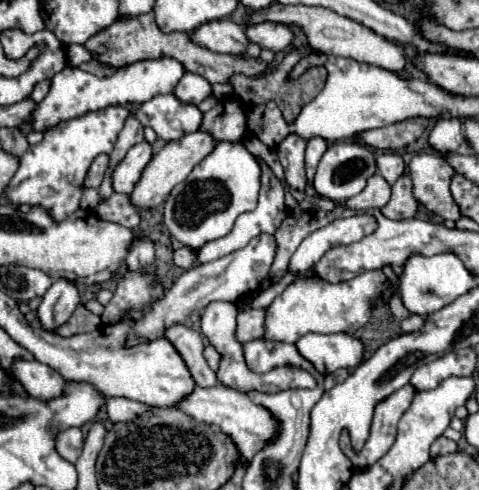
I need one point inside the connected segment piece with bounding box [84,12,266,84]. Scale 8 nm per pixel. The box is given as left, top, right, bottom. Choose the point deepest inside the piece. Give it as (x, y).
(128, 40)

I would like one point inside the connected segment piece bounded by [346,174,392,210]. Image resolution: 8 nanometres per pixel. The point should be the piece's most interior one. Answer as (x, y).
(376, 194)

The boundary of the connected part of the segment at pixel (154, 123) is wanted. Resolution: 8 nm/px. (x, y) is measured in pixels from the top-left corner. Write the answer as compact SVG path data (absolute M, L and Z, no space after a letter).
M158 94L140 104L134 112L142 126L150 126L162 140L170 142L186 132L196 132L202 124L202 112L194 104L180 102L174 94Z

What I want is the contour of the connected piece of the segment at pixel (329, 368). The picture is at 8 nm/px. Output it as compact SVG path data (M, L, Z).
M306 334L296 348L324 376L338 368L356 368L364 352L362 342L350 334Z

